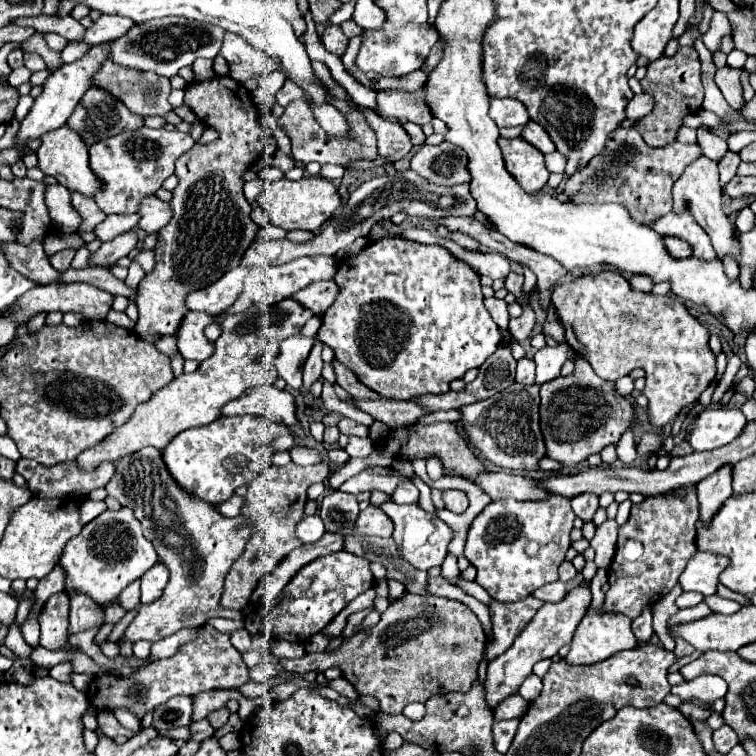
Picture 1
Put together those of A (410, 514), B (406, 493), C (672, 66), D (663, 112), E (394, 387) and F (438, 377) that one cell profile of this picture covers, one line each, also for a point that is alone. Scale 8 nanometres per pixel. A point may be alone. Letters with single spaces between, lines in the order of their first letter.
A
B
C D
E F

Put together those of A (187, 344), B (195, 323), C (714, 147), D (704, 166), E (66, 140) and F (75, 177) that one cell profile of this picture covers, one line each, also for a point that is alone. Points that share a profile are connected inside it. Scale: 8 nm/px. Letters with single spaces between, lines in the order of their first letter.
A B
C
D
E F

